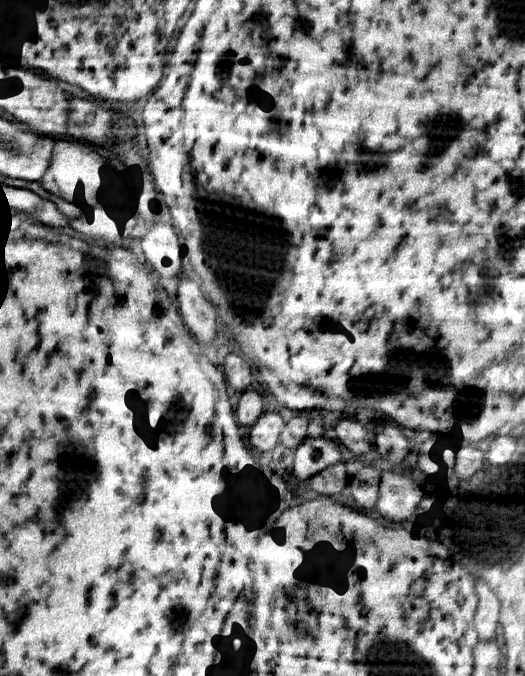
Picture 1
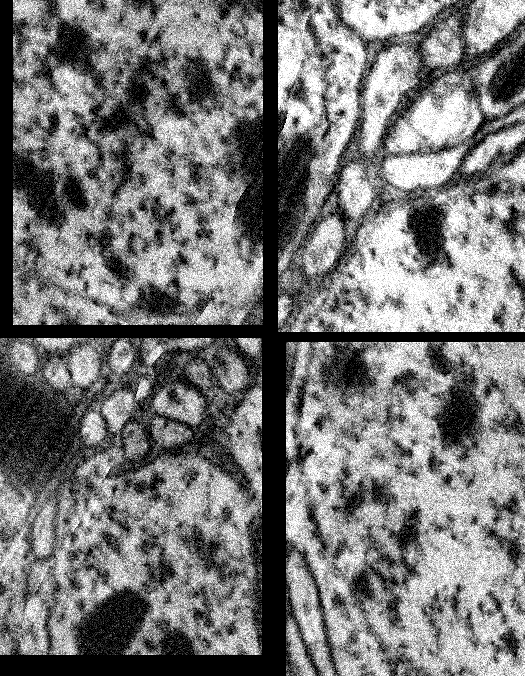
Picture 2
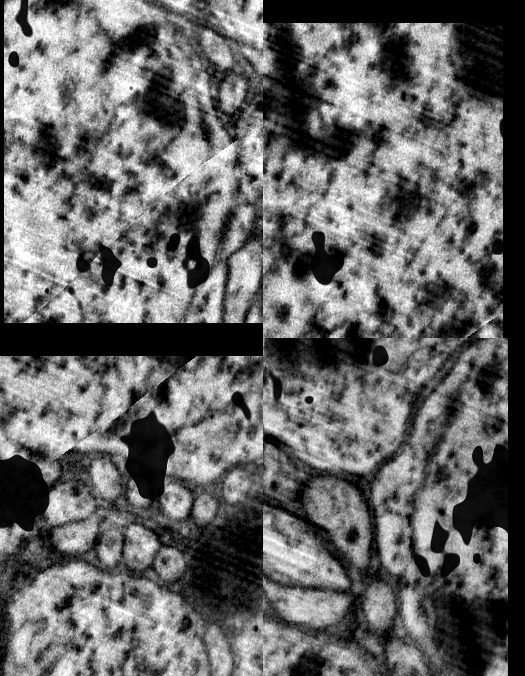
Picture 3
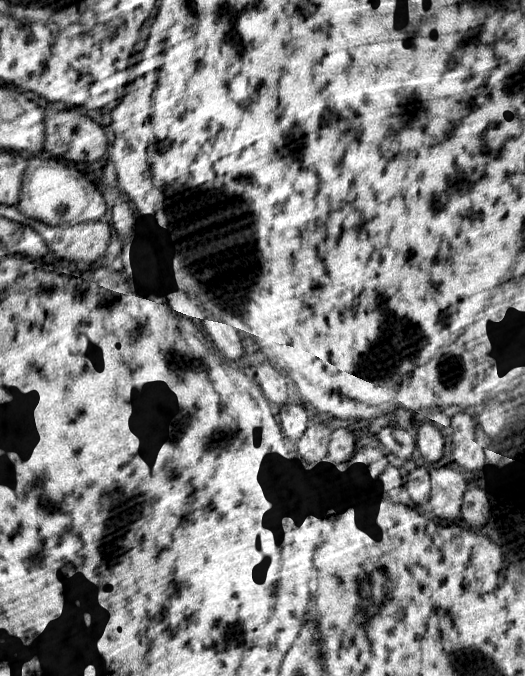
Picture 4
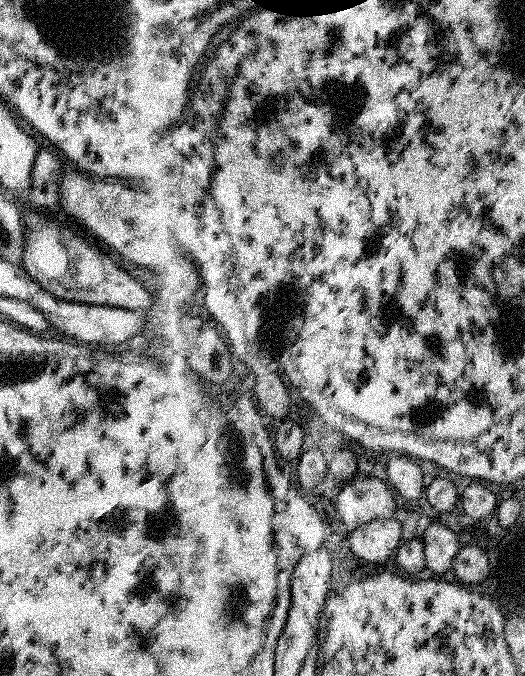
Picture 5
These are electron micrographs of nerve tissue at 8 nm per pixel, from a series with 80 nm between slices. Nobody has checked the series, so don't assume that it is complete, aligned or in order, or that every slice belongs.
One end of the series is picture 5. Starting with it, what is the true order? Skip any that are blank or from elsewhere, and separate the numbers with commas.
5, 3, 2, 1, 4

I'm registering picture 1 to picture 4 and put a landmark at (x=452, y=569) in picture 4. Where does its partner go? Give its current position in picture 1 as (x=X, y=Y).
(x=392, y=569)

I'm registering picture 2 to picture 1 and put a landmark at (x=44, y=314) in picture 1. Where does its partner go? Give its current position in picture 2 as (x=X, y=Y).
(x=472, y=269)

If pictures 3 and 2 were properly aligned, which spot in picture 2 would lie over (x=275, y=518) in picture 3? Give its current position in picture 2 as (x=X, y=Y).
(x=460, y=80)

